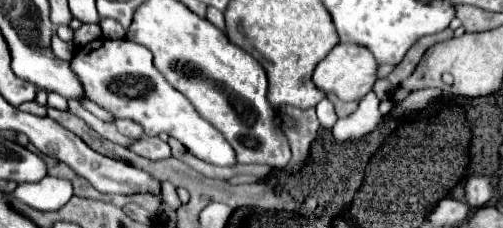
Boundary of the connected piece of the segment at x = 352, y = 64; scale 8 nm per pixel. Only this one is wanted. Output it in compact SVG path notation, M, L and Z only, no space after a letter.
M339 43L337 47L333 47L329 51L329 55L317 65L315 73L313 73L313 81L319 89L323 89L325 93L337 93L339 99L343 101L353 101L353 99L361 99L365 93L369 93L373 89L373 83L377 81L377 61L373 57L373 53L369 49L365 49L363 45L355 45L355 43Z

